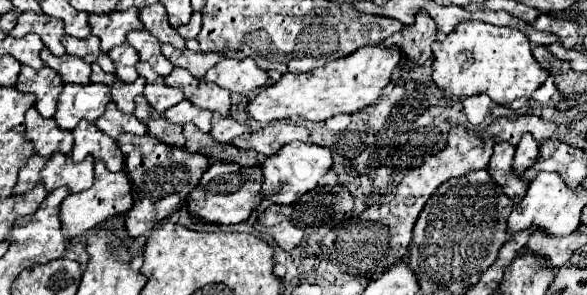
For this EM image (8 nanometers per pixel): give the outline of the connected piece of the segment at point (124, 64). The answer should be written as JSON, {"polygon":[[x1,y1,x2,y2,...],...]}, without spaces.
{"polygon":[[129,43,125,45,119,45,115,49,111,49,109,57,113,59,115,67,117,67,117,77,119,81,125,81,125,83,133,83,139,75,135,71,135,65,137,65,137,51,133,51,133,47,129,47]]}

